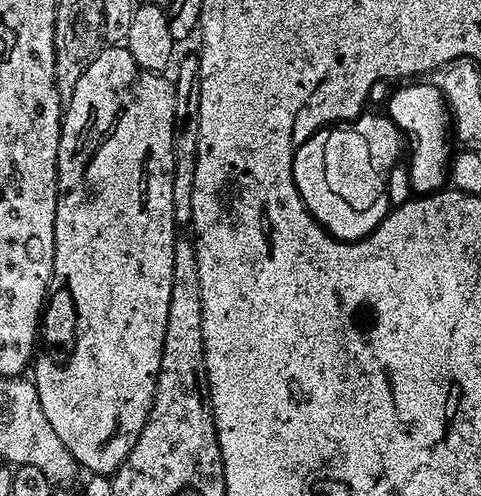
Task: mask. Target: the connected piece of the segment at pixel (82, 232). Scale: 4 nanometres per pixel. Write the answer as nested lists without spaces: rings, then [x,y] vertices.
[[[105,46],[87,66],[82,78],[74,86],[72,97],[66,102],[60,122],[58,162],[56,163],[56,221],[54,222],[54,266],[52,274],[68,279],[72,292],[76,292],[76,304],[80,304],[78,336],[71,345],[74,359],[69,369],[52,371],[49,365],[34,364],[34,383],[38,402],[42,402],[42,414],[62,438],[62,446],[70,450],[81,469],[89,468],[92,474],[111,477],[122,466],[124,459],[134,450],[142,426],[152,409],[156,393],[156,379],[162,362],[162,346],[166,338],[166,318],[170,314],[170,282],[174,278],[174,246],[178,239],[178,225],[174,218],[174,154],[172,153],[172,123],[174,122],[175,83],[167,75],[151,72],[130,55],[127,47]]]

